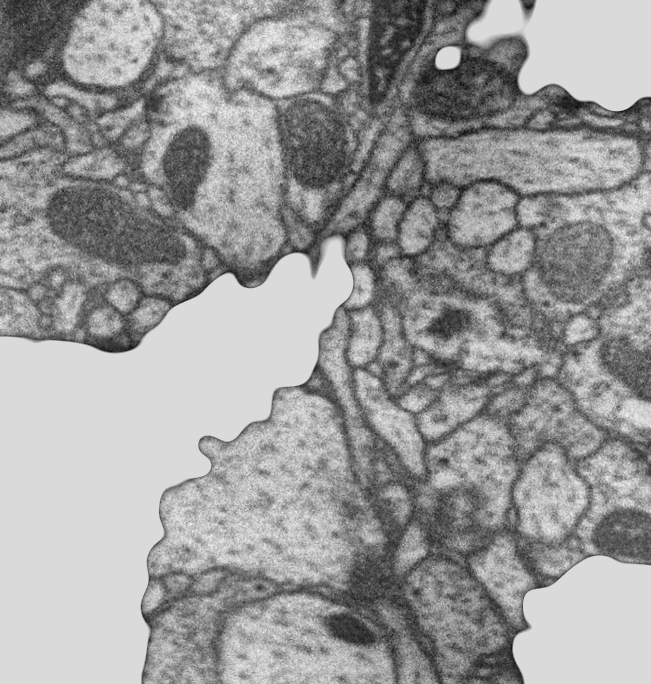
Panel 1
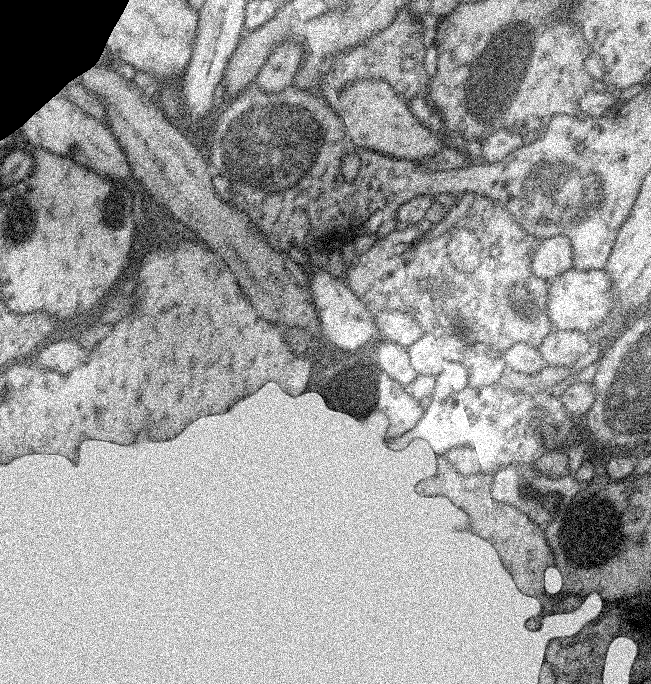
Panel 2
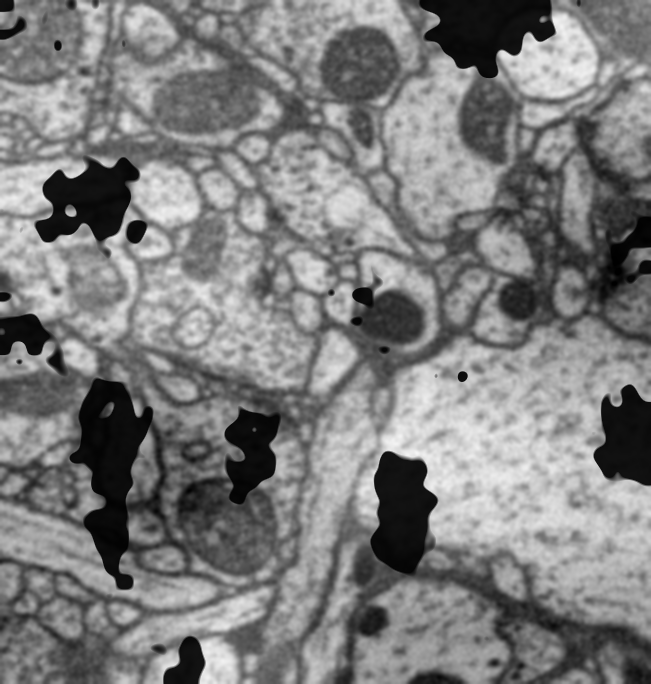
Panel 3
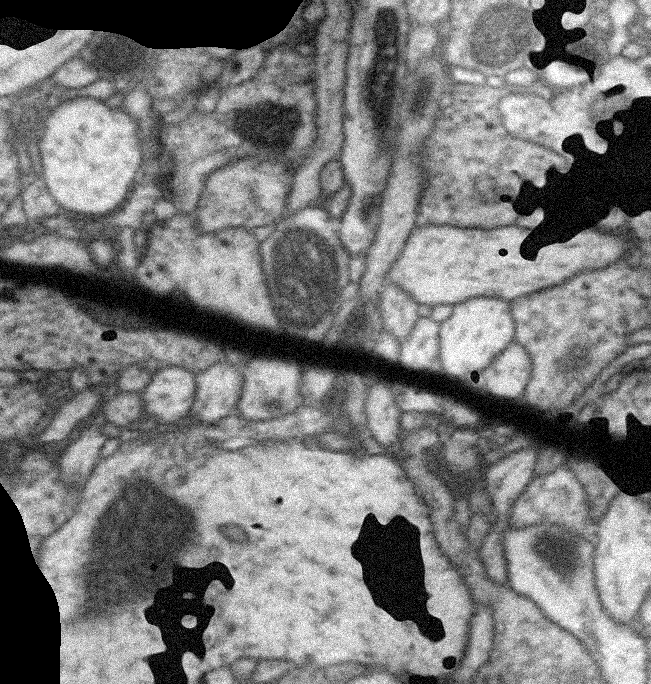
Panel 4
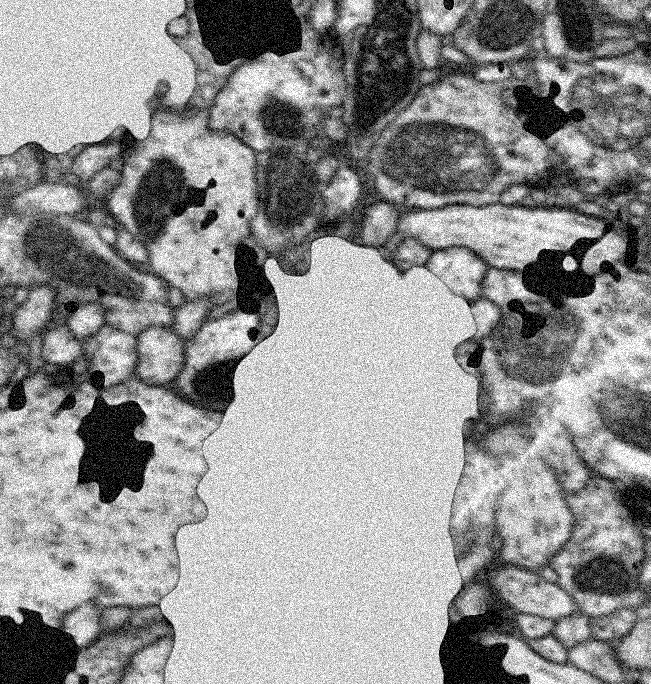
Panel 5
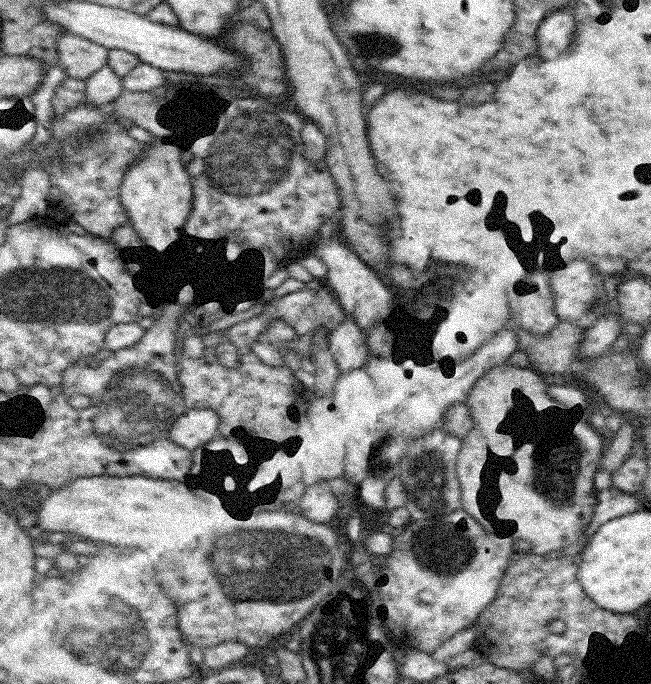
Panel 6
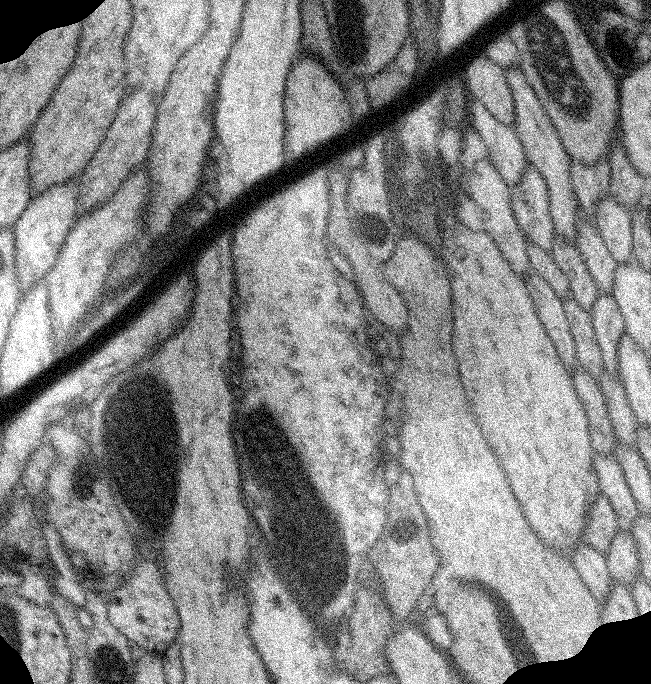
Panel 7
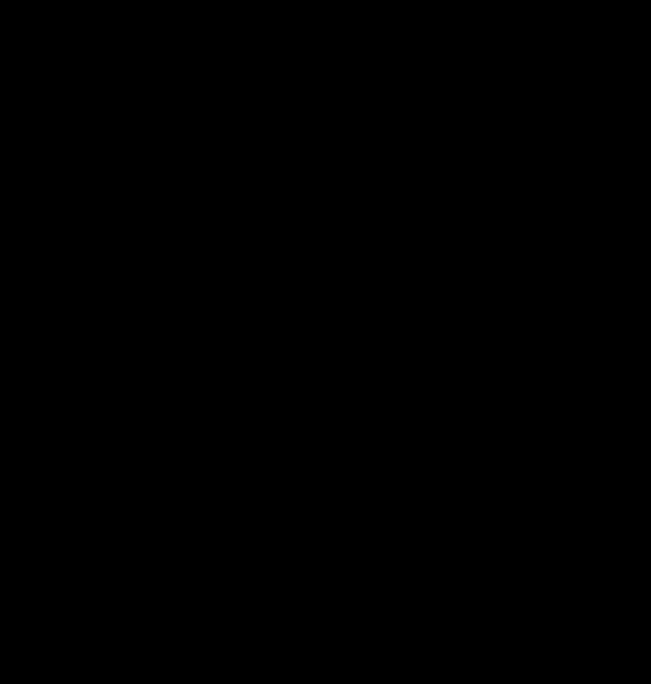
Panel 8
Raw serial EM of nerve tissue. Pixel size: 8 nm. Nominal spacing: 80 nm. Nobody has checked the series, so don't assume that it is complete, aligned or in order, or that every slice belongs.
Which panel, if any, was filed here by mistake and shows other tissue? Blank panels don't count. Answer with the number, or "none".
7

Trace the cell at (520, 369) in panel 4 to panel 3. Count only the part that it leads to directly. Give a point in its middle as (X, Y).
(149, 243)

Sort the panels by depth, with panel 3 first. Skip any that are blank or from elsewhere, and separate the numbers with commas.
3, 2, 6, 5, 1, 4

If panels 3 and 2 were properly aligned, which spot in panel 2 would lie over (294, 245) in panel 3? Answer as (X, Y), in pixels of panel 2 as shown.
(479, 379)

